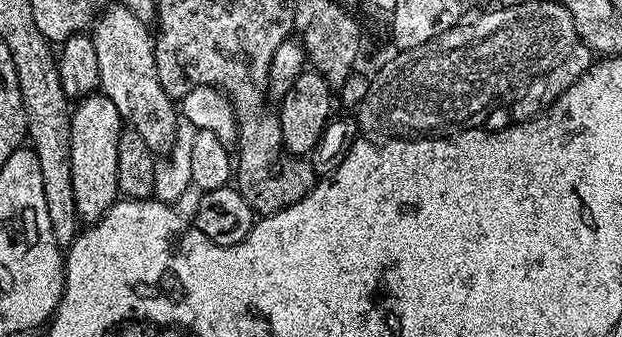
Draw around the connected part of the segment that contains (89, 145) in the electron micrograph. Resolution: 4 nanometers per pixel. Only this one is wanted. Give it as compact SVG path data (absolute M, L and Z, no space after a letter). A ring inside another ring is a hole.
M98 91L80 98L72 106L69 115L69 166L71 167L71 187L75 193L77 216L82 222L98 221L113 202L118 200L117 156L119 155L119 135L123 122L115 103Z

